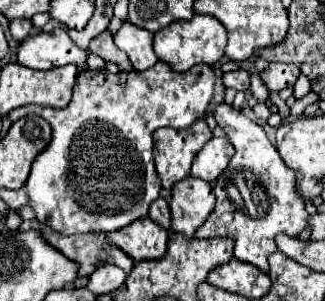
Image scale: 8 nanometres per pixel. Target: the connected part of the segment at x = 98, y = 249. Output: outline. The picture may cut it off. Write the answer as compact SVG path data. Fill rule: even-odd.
M23 220L19 226L21 232L25 230L39 230L41 236L49 246L71 258L79 264L79 276L89 276L97 266L109 262L121 266L125 272L131 272L133 260L123 254L117 246L107 242L103 232L89 232L89 234L75 234L73 238L63 238L61 234L53 234L47 226L41 226L37 220Z

